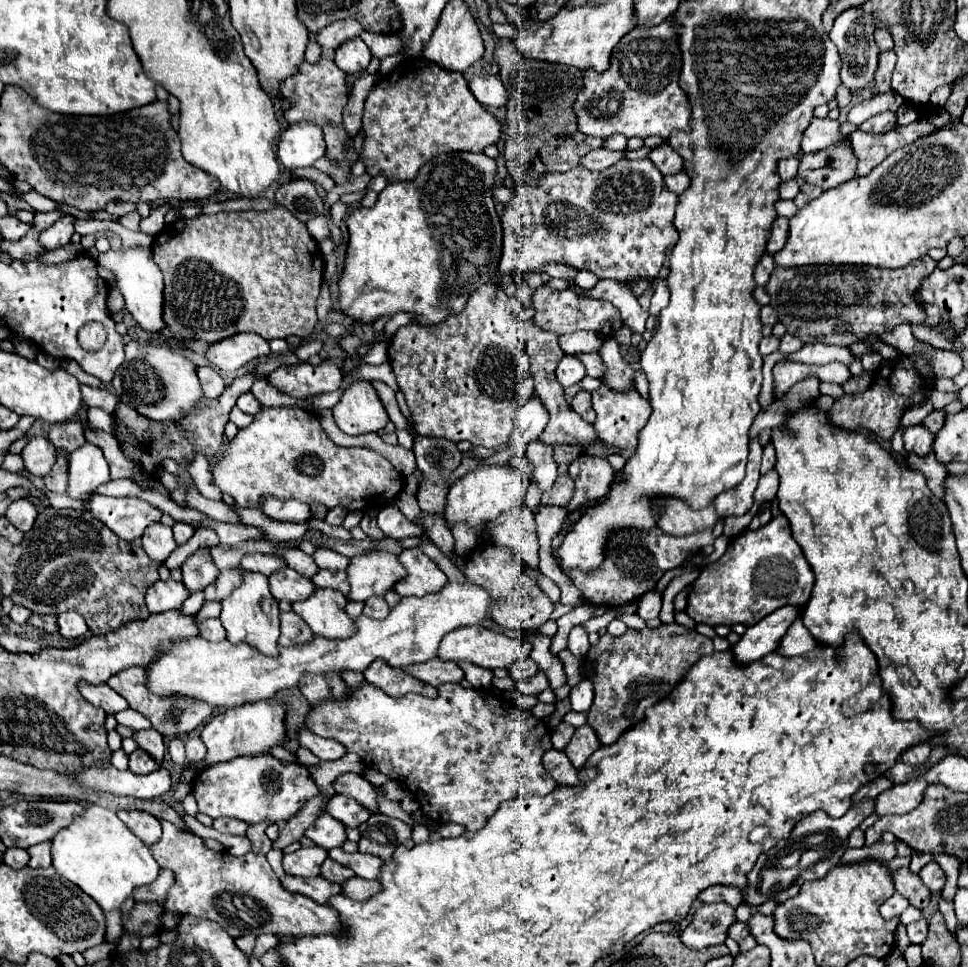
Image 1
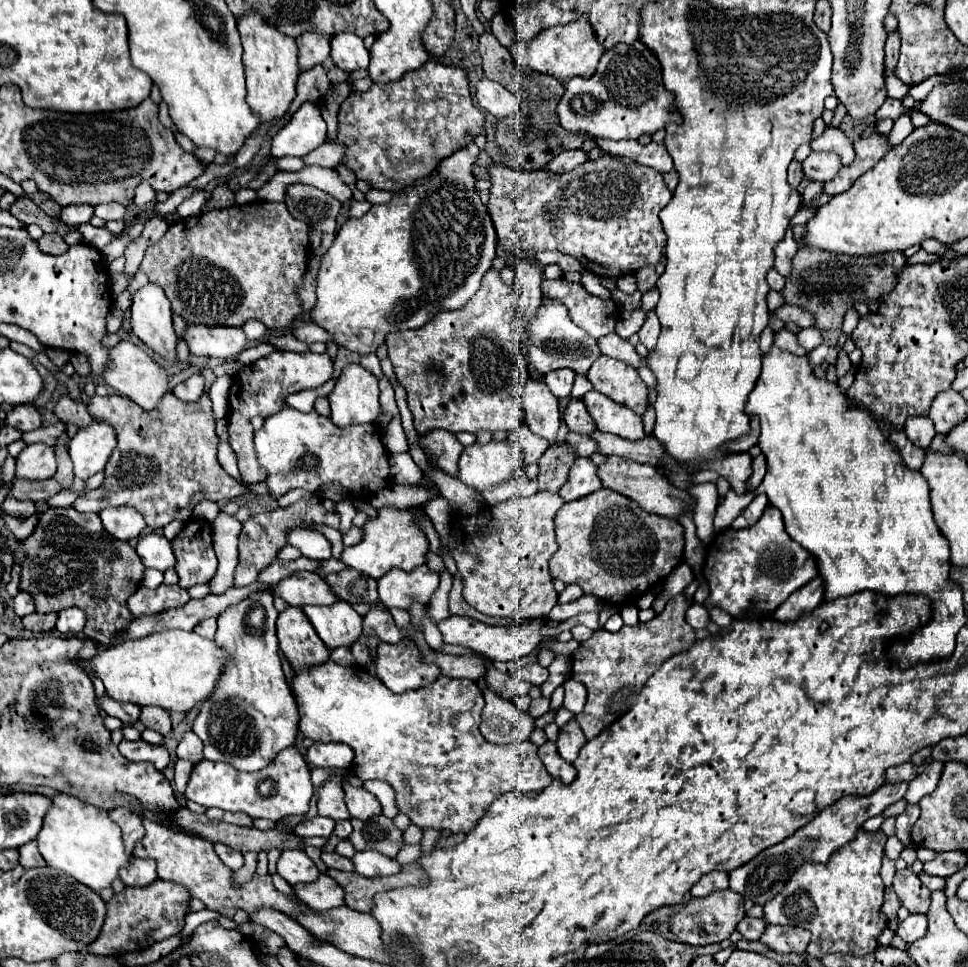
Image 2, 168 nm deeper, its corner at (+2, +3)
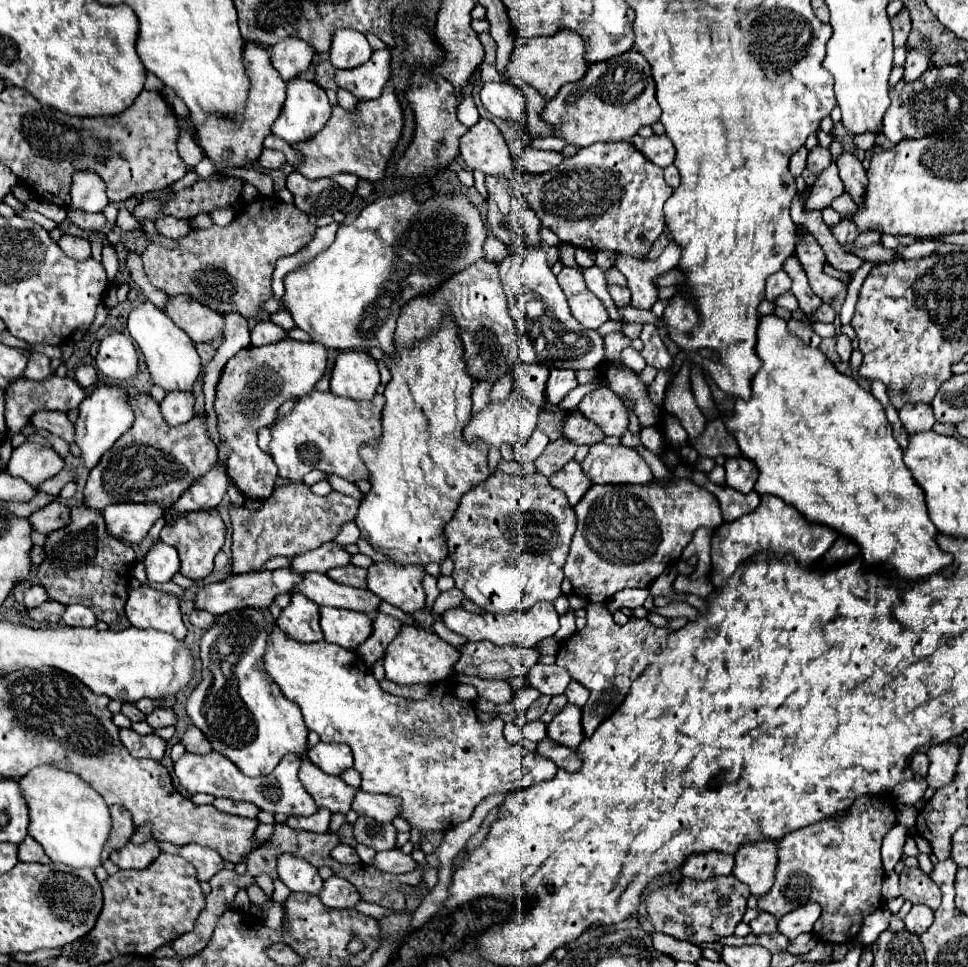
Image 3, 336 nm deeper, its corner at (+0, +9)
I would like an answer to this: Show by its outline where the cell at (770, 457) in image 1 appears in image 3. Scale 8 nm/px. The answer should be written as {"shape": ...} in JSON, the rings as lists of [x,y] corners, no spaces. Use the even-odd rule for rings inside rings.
{"shape":[[[743,456],[729,458],[725,462],[725,482],[727,482],[727,486],[737,488],[739,492],[753,490],[757,476],[759,474],[757,474],[757,468],[753,466],[753,462],[749,462]]]}

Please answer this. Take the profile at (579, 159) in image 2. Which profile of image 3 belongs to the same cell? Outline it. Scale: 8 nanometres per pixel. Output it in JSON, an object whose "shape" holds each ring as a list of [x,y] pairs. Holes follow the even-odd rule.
{"shape":[[[533,146],[523,148],[523,154],[521,154],[521,166],[529,174],[543,174],[543,172],[555,168],[561,160],[563,160],[563,156],[559,152],[545,152],[545,150],[537,150]]]}

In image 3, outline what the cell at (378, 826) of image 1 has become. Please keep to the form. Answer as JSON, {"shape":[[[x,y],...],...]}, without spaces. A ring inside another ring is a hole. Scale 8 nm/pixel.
{"shape":[[[359,816],[357,822],[353,824],[353,832],[355,832],[355,840],[359,844],[365,844],[377,852],[395,848],[397,830],[393,824],[379,824],[379,822],[373,822],[369,818]]]}

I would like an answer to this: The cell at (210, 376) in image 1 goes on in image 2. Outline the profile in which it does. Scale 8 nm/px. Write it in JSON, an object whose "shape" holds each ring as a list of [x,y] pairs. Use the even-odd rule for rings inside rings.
{"shape":[[[193,374],[191,378],[187,378],[185,382],[177,384],[173,394],[183,400],[183,402],[195,402],[199,400],[199,396],[205,392],[205,378],[203,374]]]}

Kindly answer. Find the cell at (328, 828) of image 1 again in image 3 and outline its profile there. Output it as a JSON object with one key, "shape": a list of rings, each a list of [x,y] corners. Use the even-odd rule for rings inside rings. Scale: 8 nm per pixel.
{"shape":[[[319,808],[317,814],[309,816],[309,818],[297,818],[297,816],[289,816],[285,820],[285,824],[289,828],[295,830],[309,830],[309,832],[327,832],[329,830],[329,820],[331,820],[331,812],[327,808]]]}

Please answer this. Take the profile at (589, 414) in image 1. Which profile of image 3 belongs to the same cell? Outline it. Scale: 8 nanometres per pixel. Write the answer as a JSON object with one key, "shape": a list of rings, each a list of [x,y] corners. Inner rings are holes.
{"shape":[[[575,410],[563,426],[565,440],[573,440],[577,446],[593,446],[597,442],[605,440],[605,434],[597,428],[597,424],[589,422],[579,410]]]}

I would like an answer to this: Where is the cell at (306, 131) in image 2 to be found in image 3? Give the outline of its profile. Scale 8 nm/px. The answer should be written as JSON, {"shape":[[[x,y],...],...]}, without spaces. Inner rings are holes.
{"shape":[[[301,76],[287,82],[287,98],[279,120],[273,124],[273,134],[297,144],[313,138],[329,120],[331,104],[325,90]]]}

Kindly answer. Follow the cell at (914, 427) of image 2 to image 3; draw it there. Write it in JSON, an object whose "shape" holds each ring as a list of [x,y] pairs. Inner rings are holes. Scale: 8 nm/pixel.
{"shape":[[[905,404],[905,408],[899,410],[899,418],[909,434],[931,430],[935,424],[933,408],[929,404]]]}

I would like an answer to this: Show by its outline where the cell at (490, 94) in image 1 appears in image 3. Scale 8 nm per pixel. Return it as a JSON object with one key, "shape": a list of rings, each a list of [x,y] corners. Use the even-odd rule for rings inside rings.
{"shape":[[[485,82],[481,88],[483,108],[503,120],[519,120],[526,114],[526,98],[521,90],[509,82]]]}

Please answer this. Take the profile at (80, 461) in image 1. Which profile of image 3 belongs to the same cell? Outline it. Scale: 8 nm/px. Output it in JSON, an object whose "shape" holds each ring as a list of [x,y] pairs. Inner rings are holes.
{"shape":[[[105,384],[97,386],[81,404],[79,404],[79,418],[75,422],[75,444],[81,448],[81,458],[85,468],[93,468],[103,452],[107,452],[119,436],[123,436],[133,426],[133,410],[127,404],[127,390],[119,384]]]}

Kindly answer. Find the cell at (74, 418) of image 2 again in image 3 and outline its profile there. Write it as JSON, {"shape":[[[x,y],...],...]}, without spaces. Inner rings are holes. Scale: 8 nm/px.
{"shape":[[[51,374],[49,378],[41,380],[41,382],[33,382],[33,380],[17,380],[13,384],[7,386],[7,408],[5,408],[5,420],[7,420],[7,432],[9,438],[19,434],[31,420],[31,416],[39,410],[61,410],[61,412],[69,412],[73,408],[77,408],[81,404],[81,400],[85,398],[83,388],[71,380],[71,378],[59,378],[55,374]]]}

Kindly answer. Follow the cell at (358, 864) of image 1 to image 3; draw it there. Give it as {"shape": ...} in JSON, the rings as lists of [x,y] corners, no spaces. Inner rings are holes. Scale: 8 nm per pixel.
{"shape":[[[387,850],[387,852],[377,852],[375,856],[375,862],[373,866],[377,866],[379,870],[385,870],[385,872],[393,872],[393,874],[399,874],[399,872],[411,872],[417,868],[417,862],[403,854],[401,850]]]}

